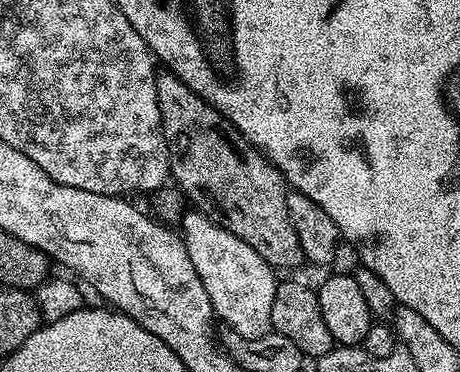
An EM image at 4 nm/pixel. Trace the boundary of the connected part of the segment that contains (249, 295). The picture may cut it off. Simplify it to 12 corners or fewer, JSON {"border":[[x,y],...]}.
{"border":[[201,210],[180,235],[215,317],[268,334],[271,268]]}

